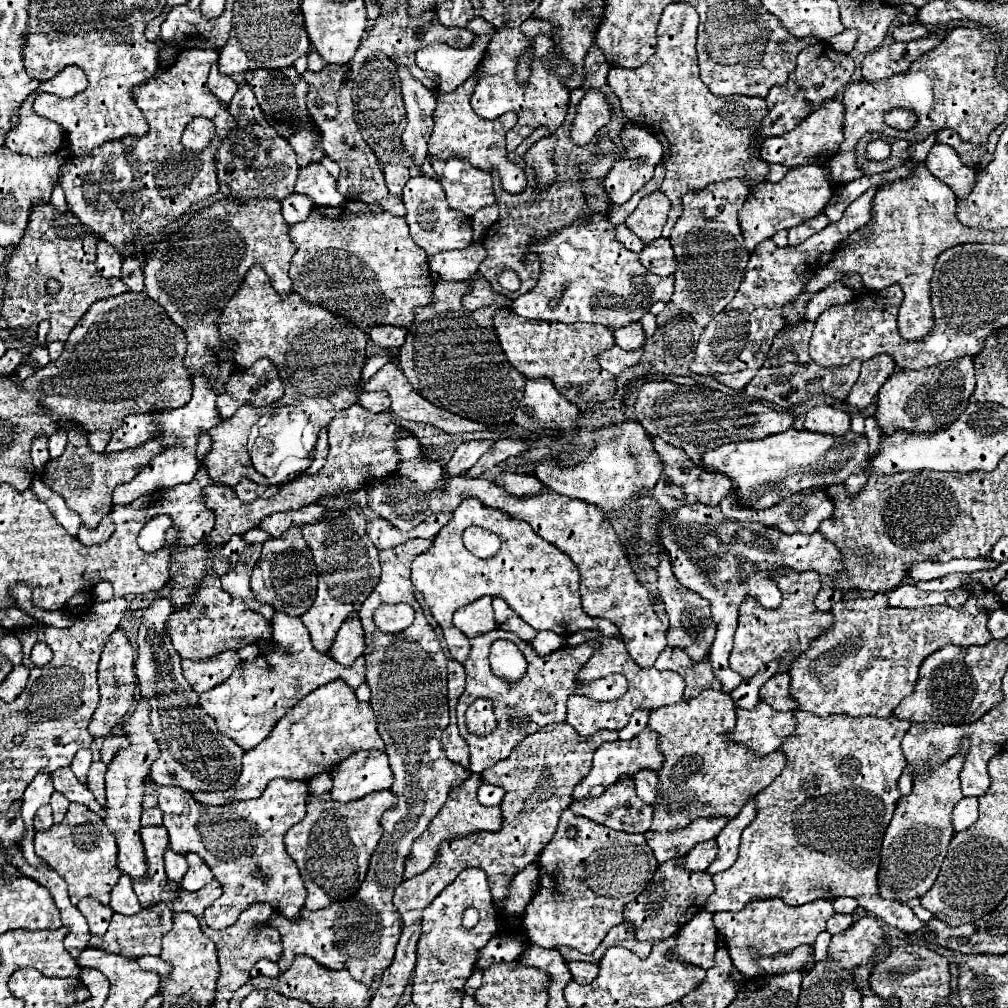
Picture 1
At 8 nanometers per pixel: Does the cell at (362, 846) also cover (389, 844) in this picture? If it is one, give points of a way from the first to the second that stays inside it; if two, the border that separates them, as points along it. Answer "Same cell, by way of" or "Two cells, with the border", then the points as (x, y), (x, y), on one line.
Two cells, with the border (359, 886), (363, 883), (372, 853), (375, 851), (382, 836), (380, 821), (383, 812), (386, 812), (395, 805)

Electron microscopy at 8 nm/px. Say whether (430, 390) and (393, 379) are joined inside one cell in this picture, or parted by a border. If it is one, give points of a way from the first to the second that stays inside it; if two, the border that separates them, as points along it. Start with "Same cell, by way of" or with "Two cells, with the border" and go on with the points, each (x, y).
Two cells, with the border (395, 360), (399, 365), (400, 371), (403, 372), (408, 383), (413, 387), (413, 390), (425, 398), (425, 400), (440, 408)

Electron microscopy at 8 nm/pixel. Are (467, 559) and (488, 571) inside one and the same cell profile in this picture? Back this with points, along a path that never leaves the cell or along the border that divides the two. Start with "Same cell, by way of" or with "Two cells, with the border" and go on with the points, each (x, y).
Same cell, by way of (476, 567)

